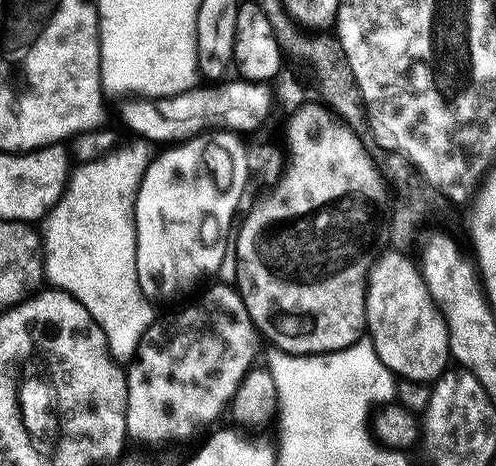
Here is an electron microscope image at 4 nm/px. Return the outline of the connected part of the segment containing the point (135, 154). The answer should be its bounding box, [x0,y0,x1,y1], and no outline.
[44,141,156,361]

